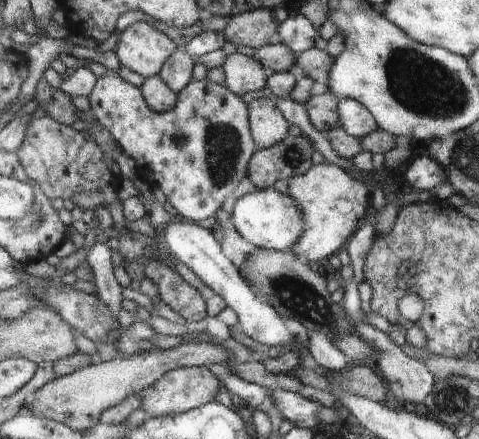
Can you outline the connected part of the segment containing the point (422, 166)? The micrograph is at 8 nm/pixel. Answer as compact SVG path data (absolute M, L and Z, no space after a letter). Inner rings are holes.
M428 156L409 160L405 165L404 178L411 186L412 192L432 191L436 184L444 182L446 178L444 168L436 160L430 162Z

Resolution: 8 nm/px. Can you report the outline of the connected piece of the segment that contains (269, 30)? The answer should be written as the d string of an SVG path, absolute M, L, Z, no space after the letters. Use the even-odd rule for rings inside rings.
M253 9L229 18L225 40L236 47L247 46L254 49L275 41L279 23L272 19L270 11Z

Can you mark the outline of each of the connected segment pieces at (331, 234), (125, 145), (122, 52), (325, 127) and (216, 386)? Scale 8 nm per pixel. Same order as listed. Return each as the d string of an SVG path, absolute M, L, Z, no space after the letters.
M333 164L312 166L305 174L288 180L288 196L296 199L305 210L305 222L308 224L302 238L293 246L295 257L302 257L305 262L318 262L322 258L338 255L342 244L356 232L358 220L366 212L368 194L366 188L352 180L344 169Z
M113 72L99 78L90 100L96 120L109 129L123 151L137 160L137 175L152 187L162 189L178 215L194 224L212 219L233 197L251 158L256 154L256 142L249 127L248 106L224 84L216 84L207 78L193 81L180 92L179 104L166 113L155 112L140 87Z
M137 22L120 36L116 53L124 67L128 67L147 80L158 77L164 64L177 54L179 46L160 30Z
M329 91L324 94L314 94L306 102L306 112L314 128L326 134L329 129L338 126L337 105L339 99Z
M208 366L177 369L166 374L157 384L140 393L143 399L140 408L146 412L148 418L191 412L216 402L222 388L225 388L224 382Z

